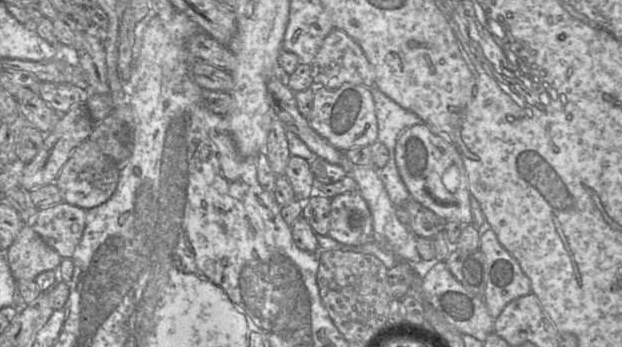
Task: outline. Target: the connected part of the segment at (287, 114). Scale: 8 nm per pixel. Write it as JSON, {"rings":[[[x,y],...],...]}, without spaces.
{"rings":[[[272,76],[267,82],[267,94],[273,117],[281,121],[286,131],[296,134],[316,156],[341,166],[344,152],[332,146],[310,126],[308,118],[299,112],[295,92],[289,86]]]}

